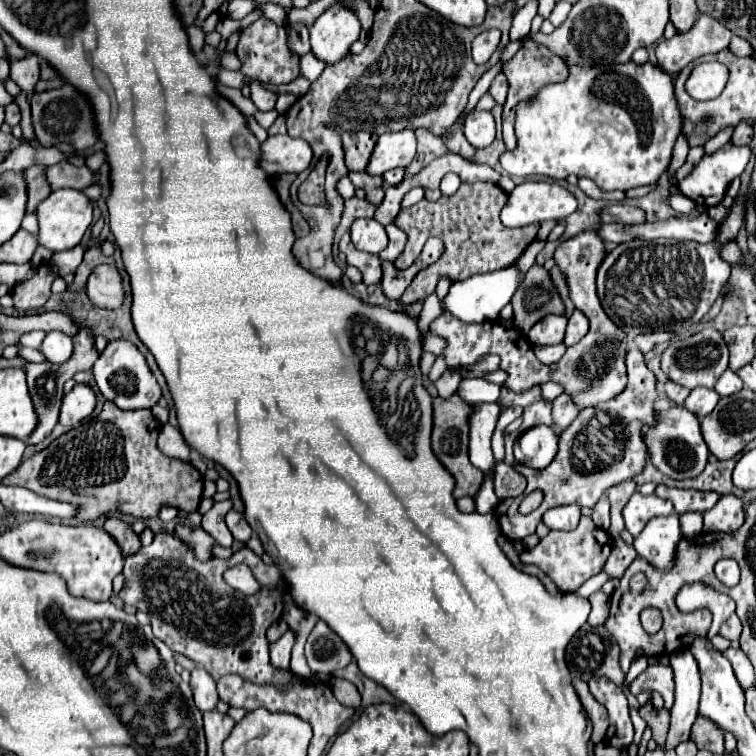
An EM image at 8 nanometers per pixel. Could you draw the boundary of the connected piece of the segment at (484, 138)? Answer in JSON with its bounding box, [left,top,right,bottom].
[464,112,496,148]

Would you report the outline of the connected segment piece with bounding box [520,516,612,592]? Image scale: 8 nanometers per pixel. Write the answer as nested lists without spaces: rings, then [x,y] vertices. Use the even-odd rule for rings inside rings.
[[[582,516],[576,530],[564,532],[564,530],[552,530],[548,538],[542,538],[540,544],[532,550],[524,550],[520,554],[520,560],[524,564],[536,564],[542,572],[546,572],[560,592],[576,592],[588,578],[602,572],[606,558],[612,548],[612,538],[598,528],[590,516]]]

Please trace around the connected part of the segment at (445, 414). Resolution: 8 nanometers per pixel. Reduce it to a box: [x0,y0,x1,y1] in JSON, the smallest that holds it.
[432,394,482,498]

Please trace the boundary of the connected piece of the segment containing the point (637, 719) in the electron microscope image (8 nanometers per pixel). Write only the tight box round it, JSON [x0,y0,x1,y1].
[630,707,647,746]

